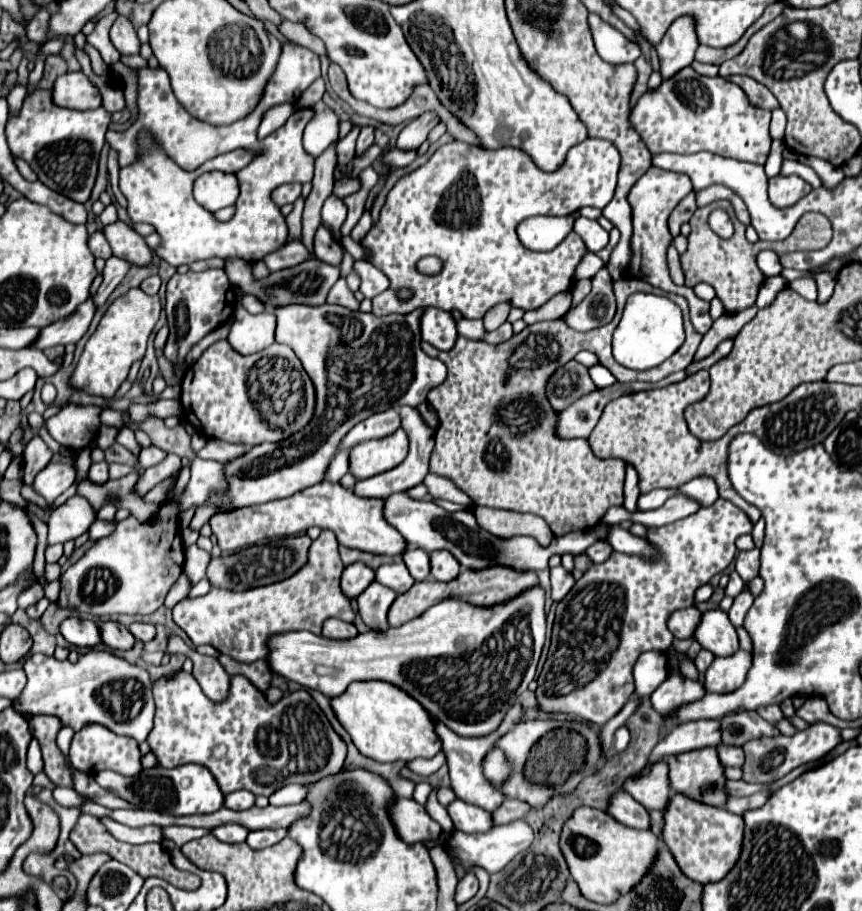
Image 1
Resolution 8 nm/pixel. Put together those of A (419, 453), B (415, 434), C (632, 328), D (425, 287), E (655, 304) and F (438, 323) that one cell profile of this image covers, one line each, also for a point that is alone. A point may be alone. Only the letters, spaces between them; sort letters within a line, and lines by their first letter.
A B
C E
D
F

